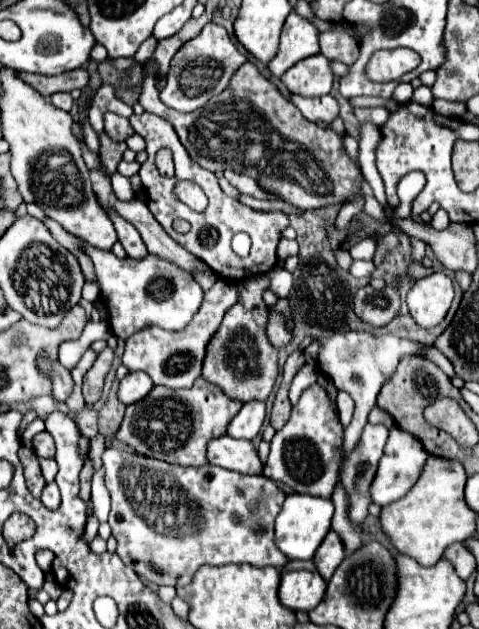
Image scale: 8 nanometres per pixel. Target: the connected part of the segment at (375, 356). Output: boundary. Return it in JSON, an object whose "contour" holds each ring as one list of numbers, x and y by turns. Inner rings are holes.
{"contour":[[352,330,352,332,336,332,336,336,318,338,318,342,320,342,318,352,320,372,332,380,336,390,348,392,352,396,352,400,356,402,354,418,346,426,346,432,344,432,344,458,352,452,352,448,360,440,360,434,368,422,368,414,376,404,376,396,378,396,380,388,392,378,392,372,396,370,396,364,400,362,400,358,404,358,404,356,430,358,450,378,454,376,454,368,452,368,450,360,438,348,420,344,414,340,406,340,406,338,398,338,398,336,390,336,390,334,370,334,364,330]]}

